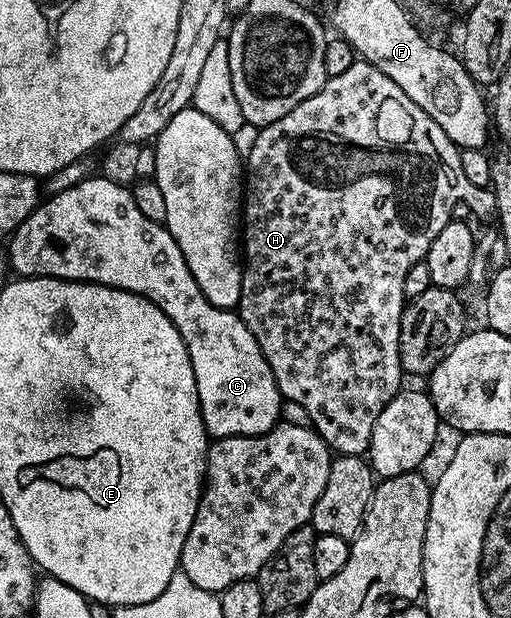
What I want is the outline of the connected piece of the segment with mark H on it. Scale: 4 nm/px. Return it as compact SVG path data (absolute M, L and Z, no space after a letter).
M362 58L356 59L355 64L345 70L345 74L328 78L317 94L293 106L285 118L277 118L277 122L260 128L252 153L245 159L245 195L241 213L241 252L245 259L237 311L245 326L249 326L253 338L257 338L261 354L265 354L279 387L280 397L298 402L308 412L311 427L327 443L328 448L344 456L363 456L370 449L373 422L377 422L377 414L381 414L381 410L385 410L385 406L404 387L405 373L399 357L399 335L405 303L405 274L409 274L409 270L413 270L413 266L426 257L433 238L448 222L453 196L449 189L440 188L441 184L446 181L464 185L467 181L465 170L461 170L461 150L452 140L449 146L453 146L453 154L437 154L435 150L429 154L429 136L423 128L411 126L411 132L407 132L407 138L403 138L404 94L405 90L401 90L393 78L385 78L377 66Z

